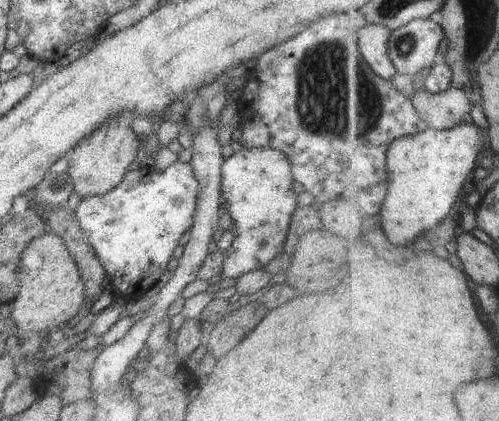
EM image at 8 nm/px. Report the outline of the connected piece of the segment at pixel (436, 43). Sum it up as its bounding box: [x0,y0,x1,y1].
[391,17,447,76]

